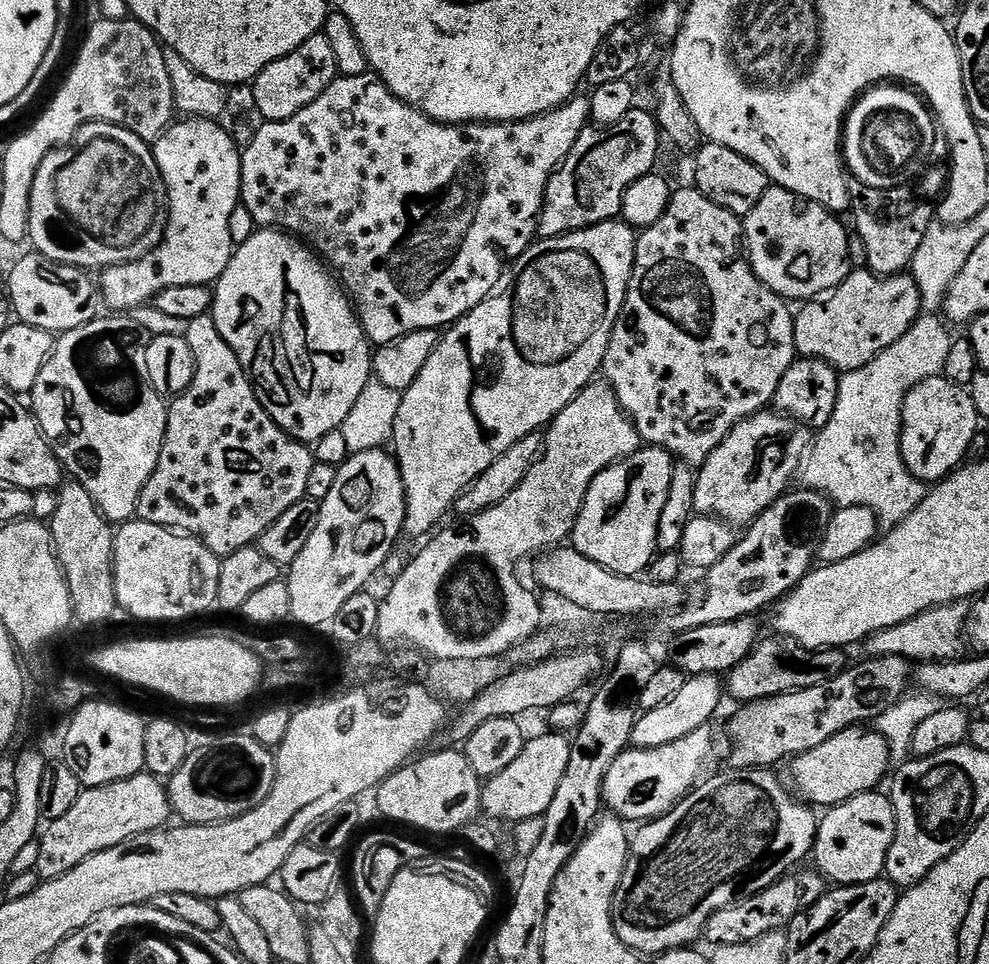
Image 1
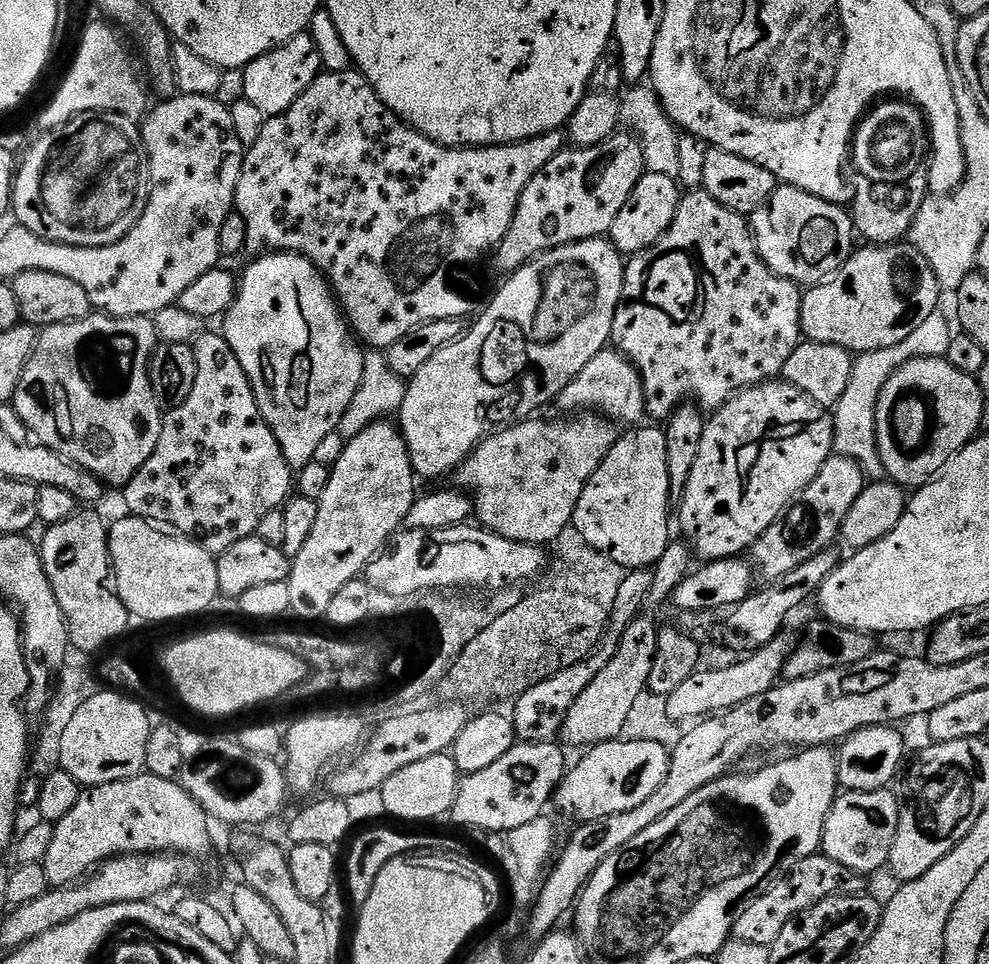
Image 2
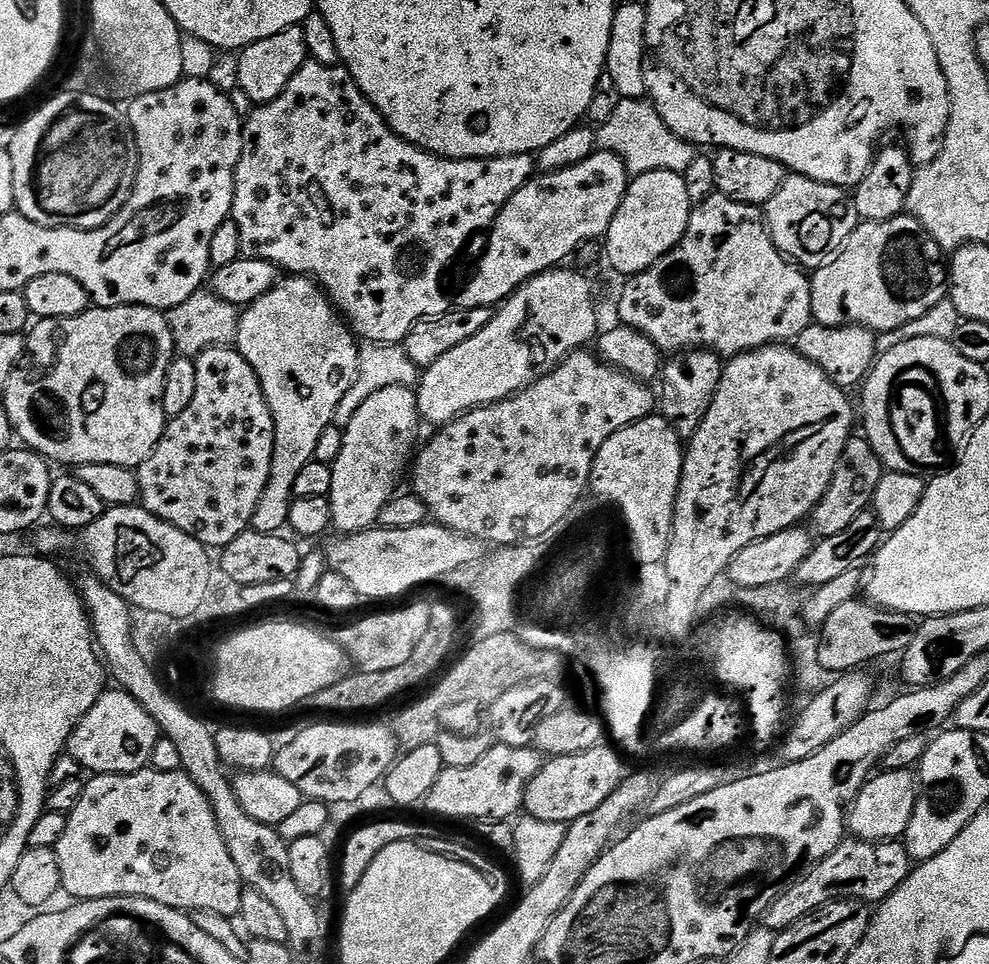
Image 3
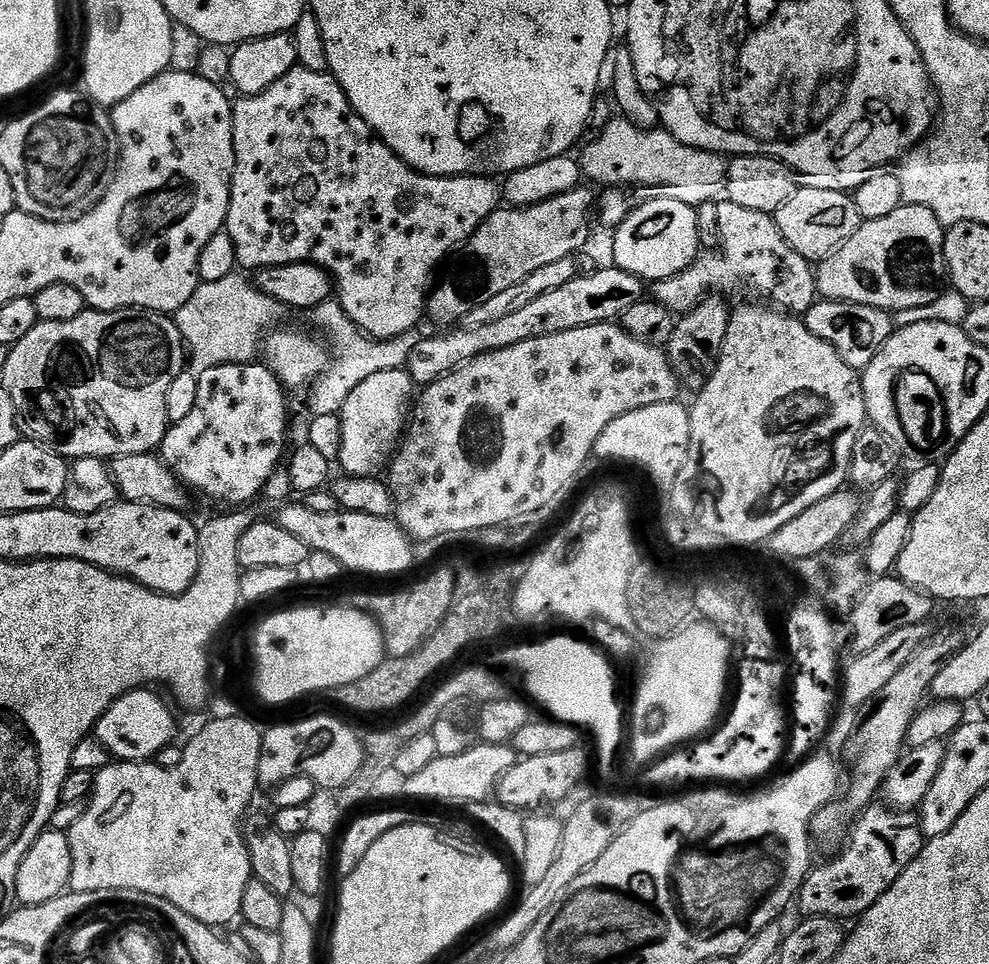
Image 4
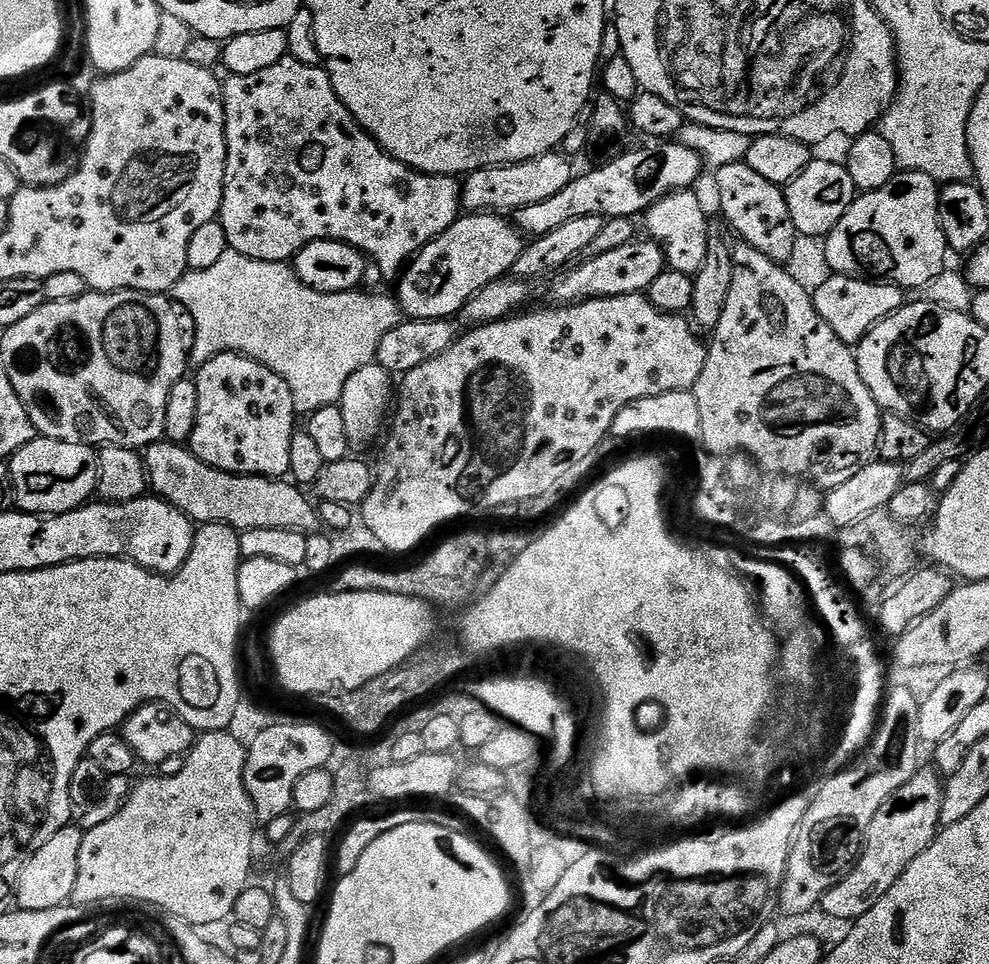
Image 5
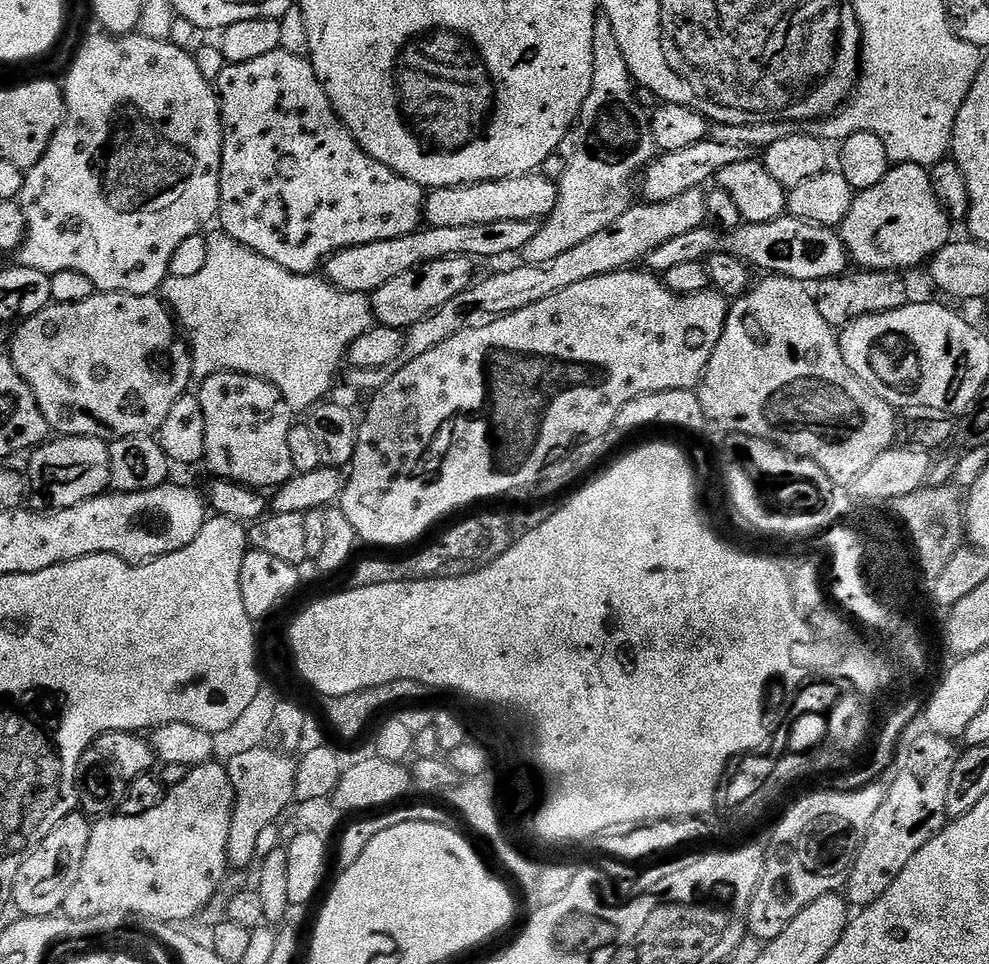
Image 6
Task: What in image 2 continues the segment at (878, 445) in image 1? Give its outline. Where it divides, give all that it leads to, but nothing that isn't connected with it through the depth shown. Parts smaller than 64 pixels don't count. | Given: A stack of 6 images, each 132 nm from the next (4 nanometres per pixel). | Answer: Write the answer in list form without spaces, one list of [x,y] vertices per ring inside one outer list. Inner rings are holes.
[[[938,310],[906,342],[898,342],[898,346],[886,346],[886,350],[870,350],[861,352],[855,357],[850,382],[842,393],[842,398],[836,403],[834,419],[836,422],[835,451],[841,456],[857,460],[869,477],[876,478],[884,472],[880,461],[880,451],[876,441],[876,403],[886,386],[888,379],[897,372],[902,365],[911,360],[926,358],[927,356],[946,357],[950,350],[954,329],[948,325],[943,311]]]

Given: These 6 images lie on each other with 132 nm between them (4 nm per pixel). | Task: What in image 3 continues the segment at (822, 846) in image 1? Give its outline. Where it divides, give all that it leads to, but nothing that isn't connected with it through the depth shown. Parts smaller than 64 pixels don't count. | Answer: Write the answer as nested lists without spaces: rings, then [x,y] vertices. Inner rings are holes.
[[[907,768],[886,770],[882,776],[873,775],[852,801],[846,813],[846,828],[855,839],[865,842],[896,842],[910,826],[914,814],[918,776]]]

